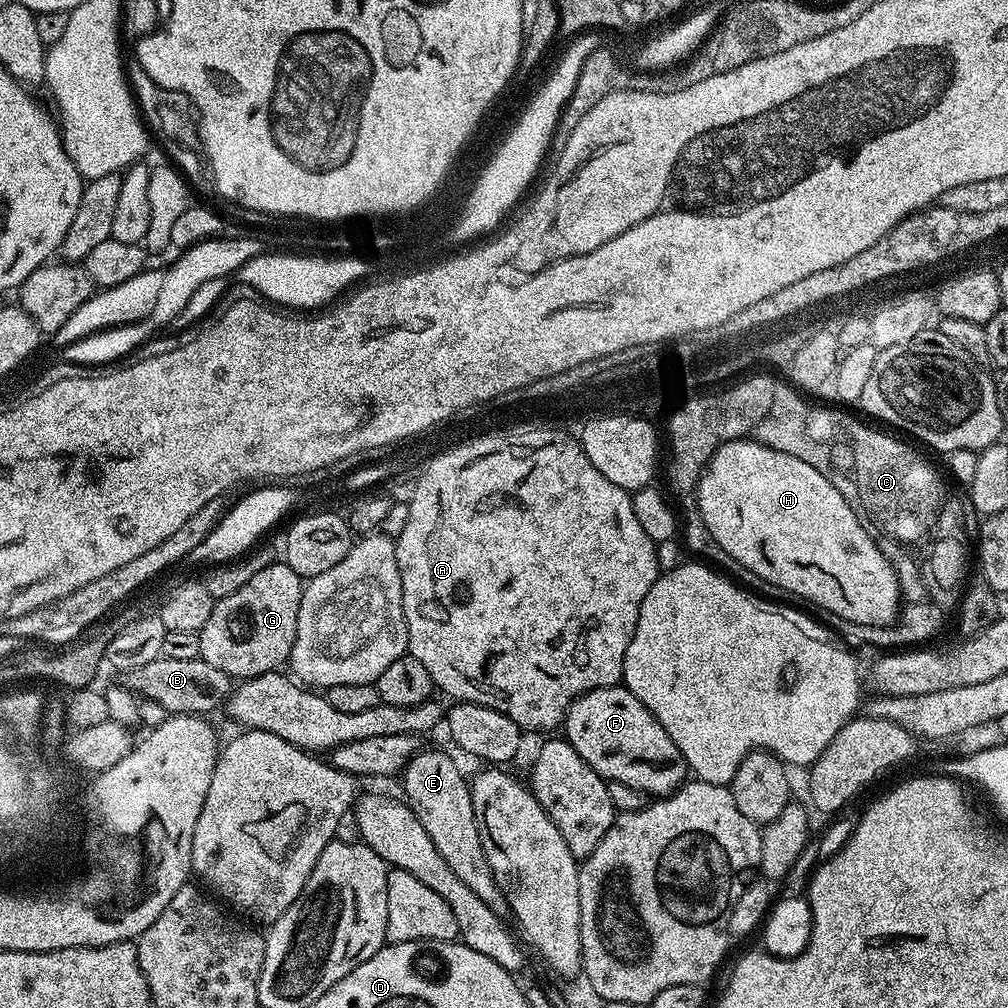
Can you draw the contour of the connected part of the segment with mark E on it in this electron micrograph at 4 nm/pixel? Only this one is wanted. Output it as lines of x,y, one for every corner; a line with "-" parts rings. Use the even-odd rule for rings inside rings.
438,750
417,751
402,773
403,797
411,811
430,834
435,849
450,866
450,870
473,890
494,914
509,917
511,908
494,878
490,864
482,848
481,834
474,814
471,785
457,764
444,752

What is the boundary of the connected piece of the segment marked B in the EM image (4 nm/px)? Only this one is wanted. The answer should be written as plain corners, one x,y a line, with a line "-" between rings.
160,655
154,662
146,662
146,666
138,666
138,670
126,673
126,684
132,692
145,700
153,700
169,714
204,716
212,714
208,712
215,708
225,707
228,697
232,695
234,680
202,659
175,659

